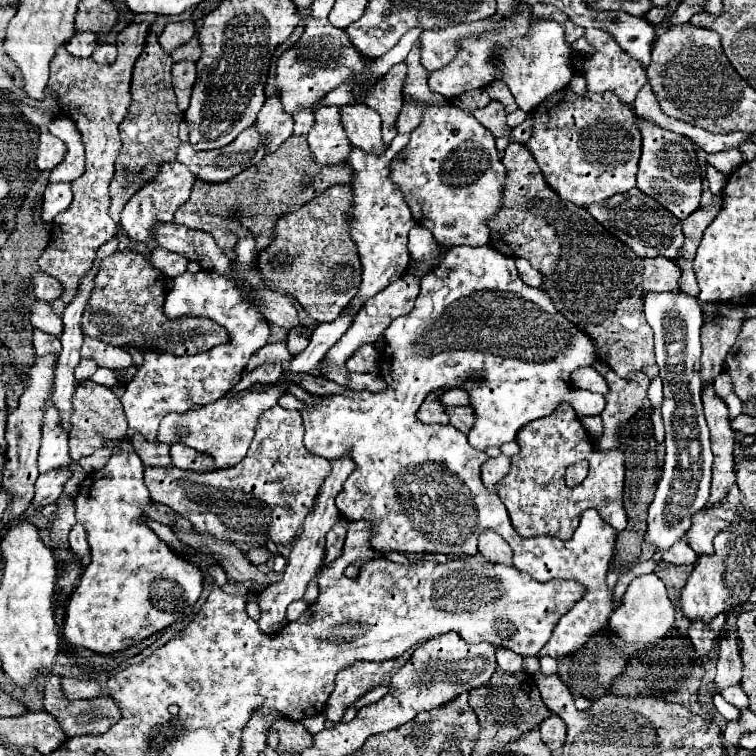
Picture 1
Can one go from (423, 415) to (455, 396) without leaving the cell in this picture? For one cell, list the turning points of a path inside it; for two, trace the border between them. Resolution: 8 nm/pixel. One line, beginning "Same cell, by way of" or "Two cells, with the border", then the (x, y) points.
Two cells, with the border (446, 406), (444, 406), (442, 402), (440, 402), (440, 396), (441, 393), (444, 393), (447, 389)

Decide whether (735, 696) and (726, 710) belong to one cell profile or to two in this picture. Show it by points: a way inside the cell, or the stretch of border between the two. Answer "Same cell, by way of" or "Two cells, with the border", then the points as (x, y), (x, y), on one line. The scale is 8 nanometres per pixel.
Two cells, with the border (720, 692), (720, 694), (723, 696), (723, 699), (731, 703), (731, 705), (734, 705), (740, 712)

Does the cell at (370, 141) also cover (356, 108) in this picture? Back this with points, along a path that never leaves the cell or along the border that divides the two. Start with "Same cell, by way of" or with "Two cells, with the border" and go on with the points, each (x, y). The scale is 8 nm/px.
Same cell, by way of (360, 125)

